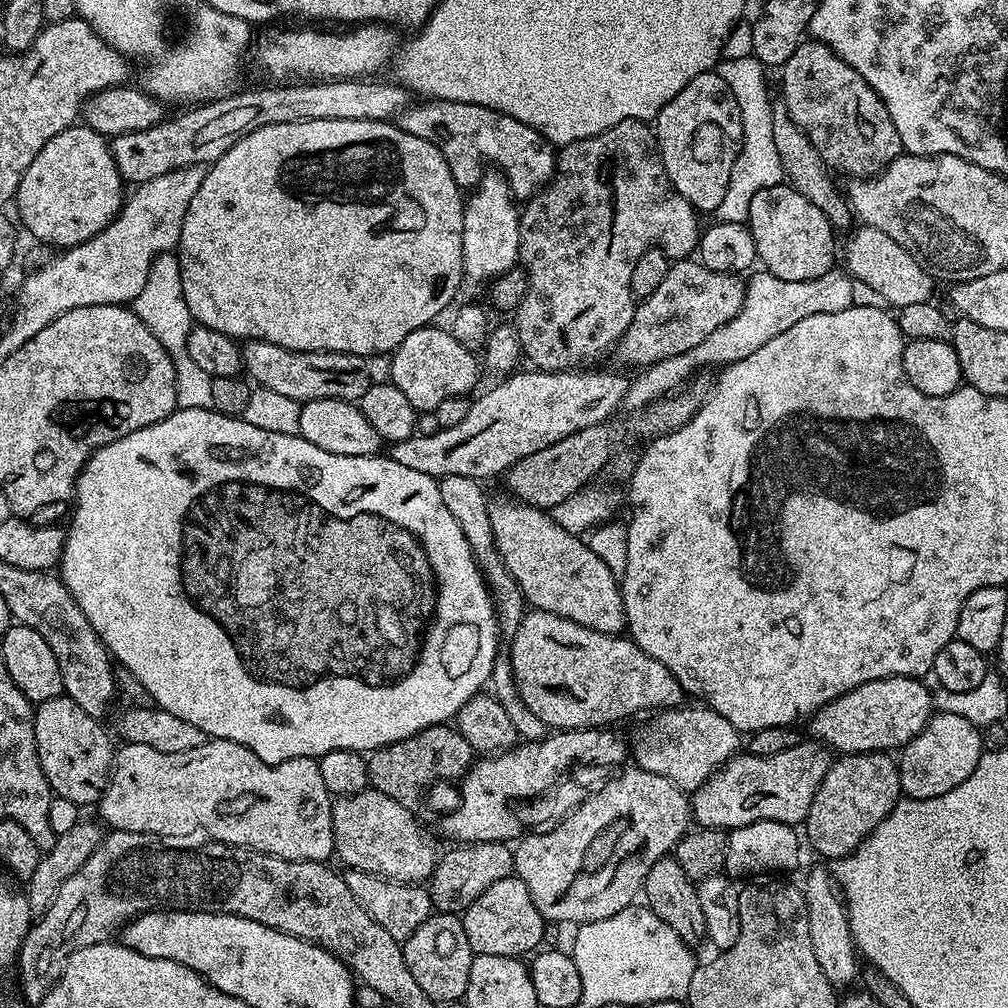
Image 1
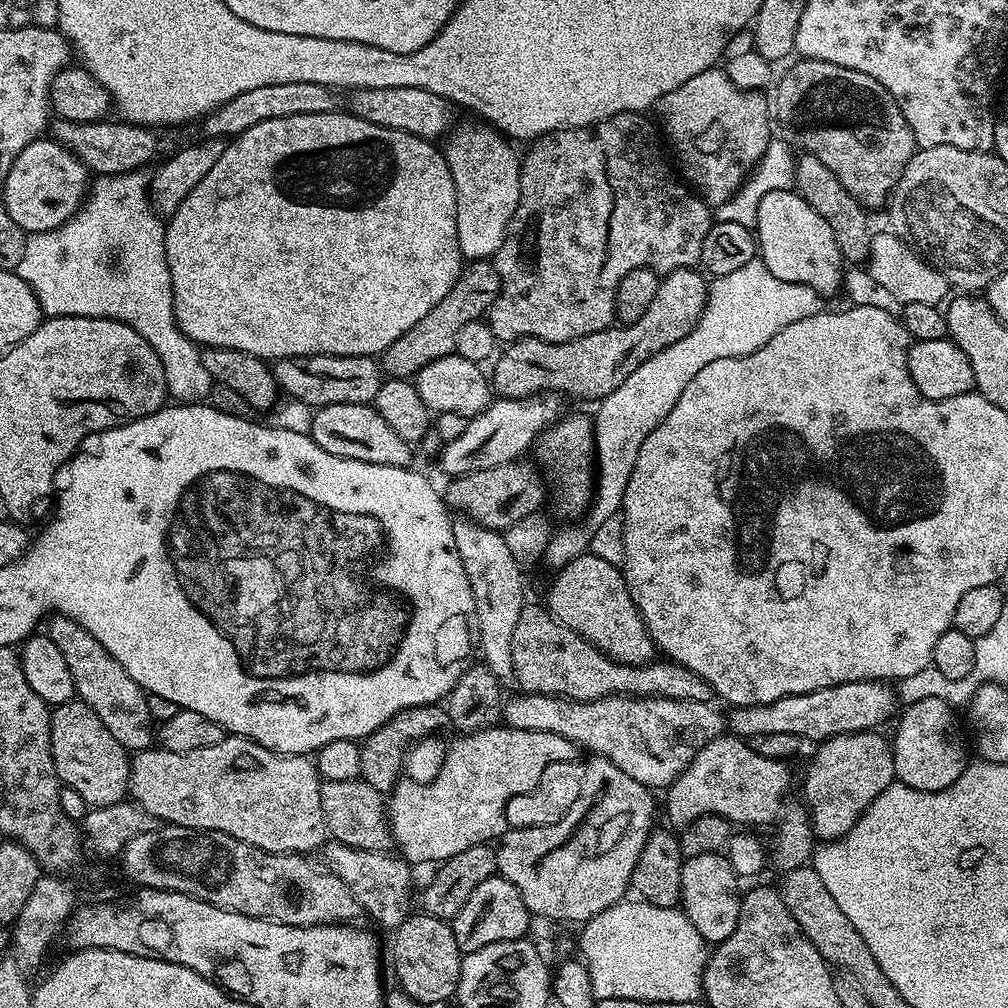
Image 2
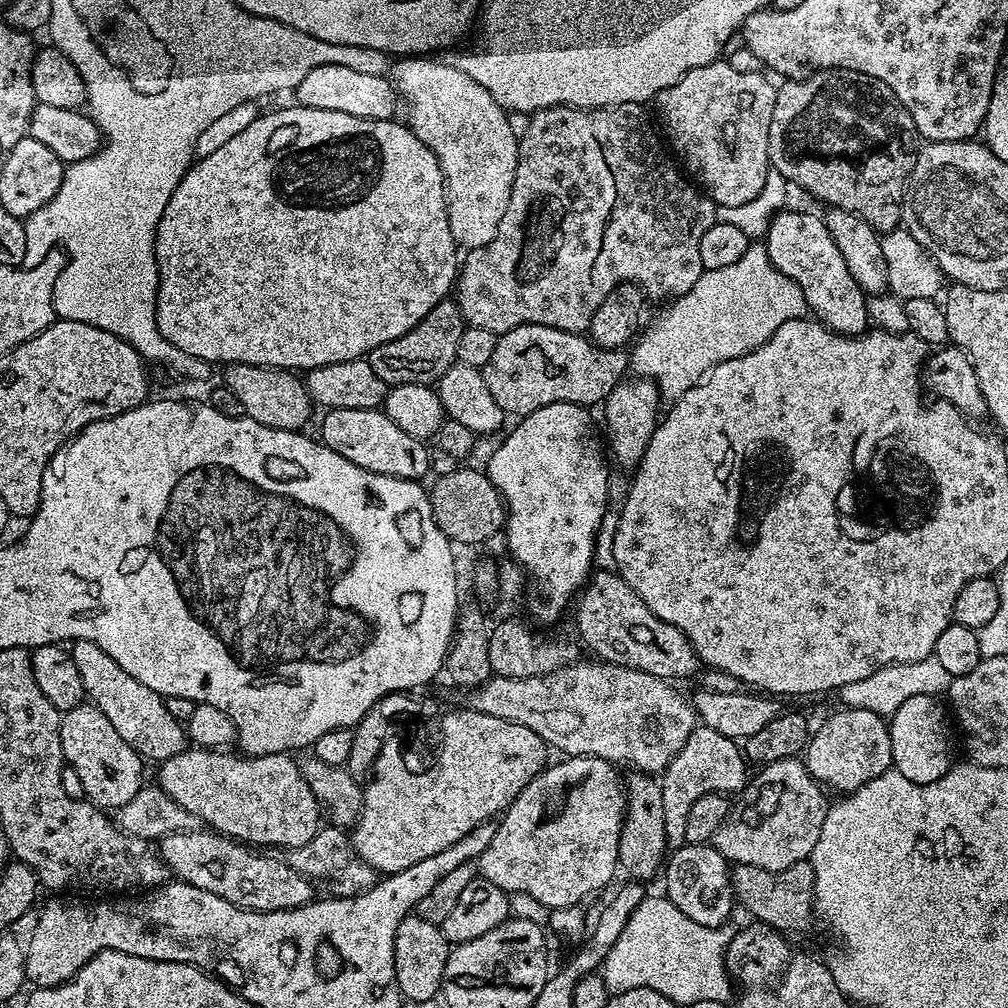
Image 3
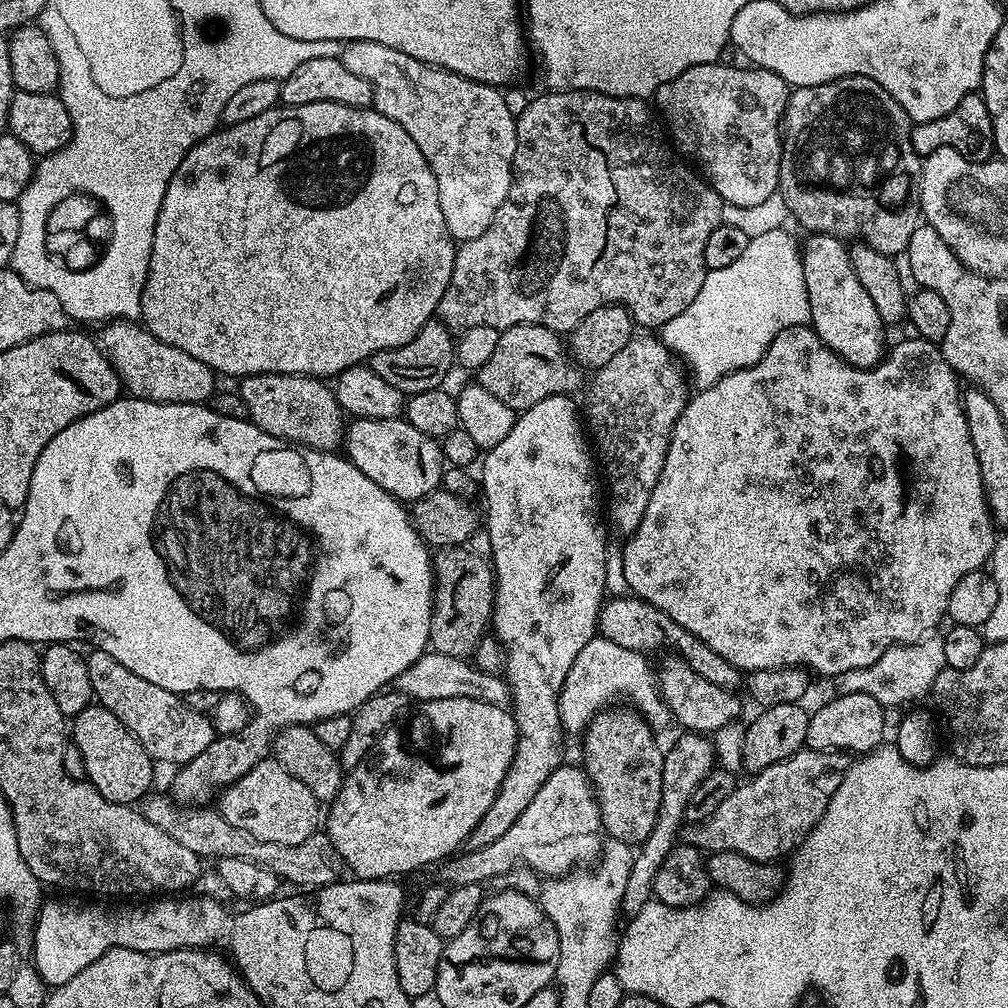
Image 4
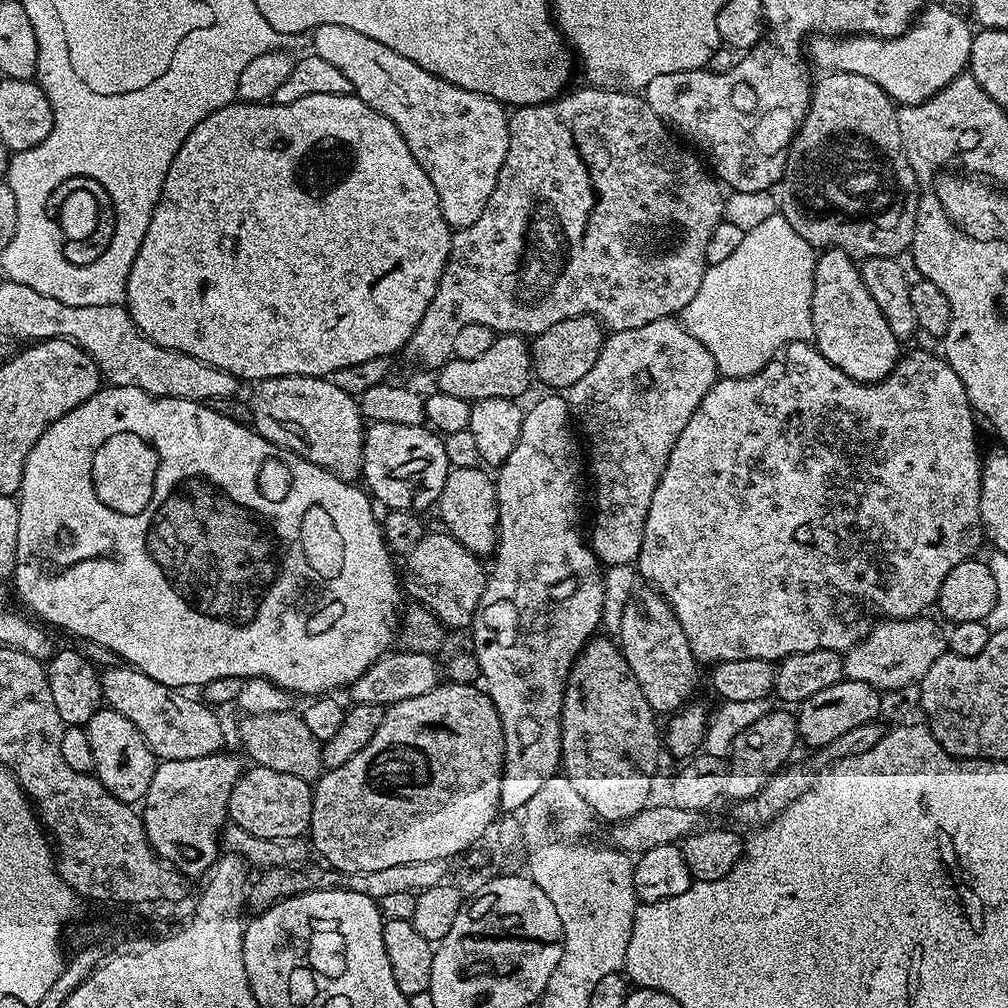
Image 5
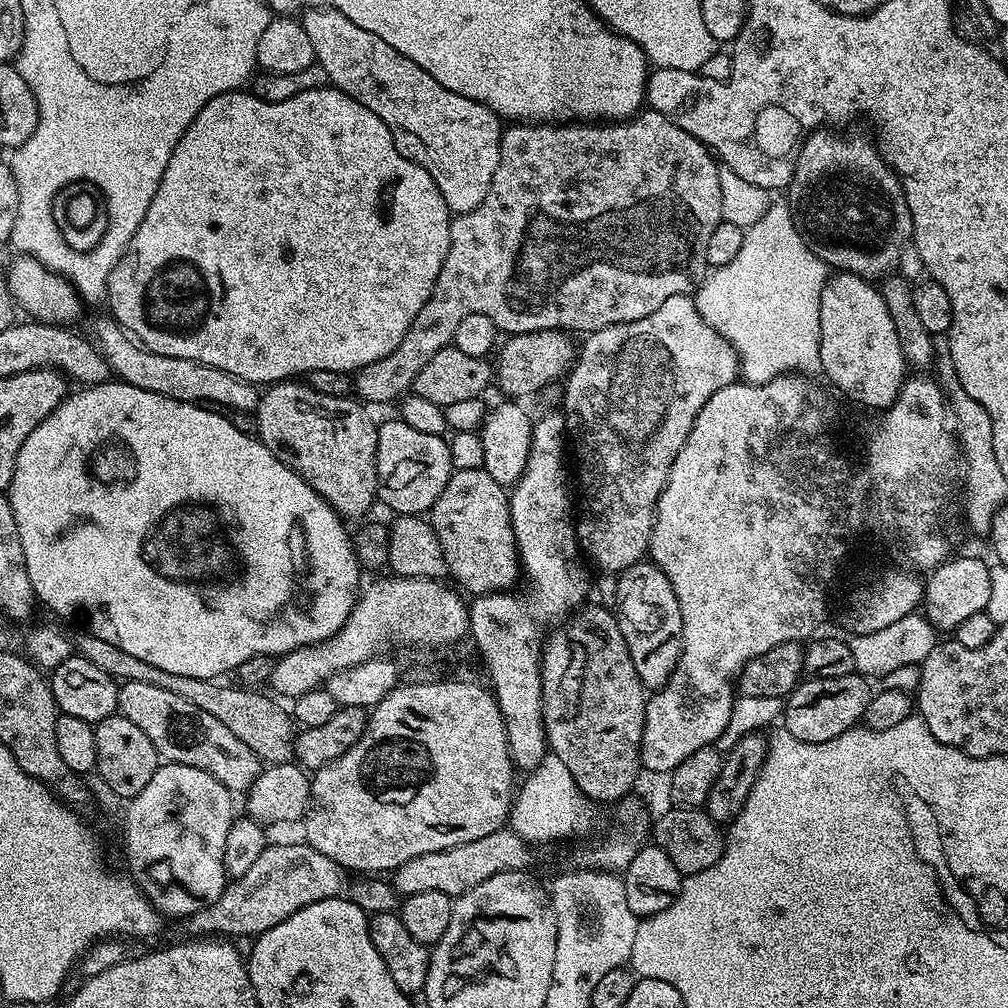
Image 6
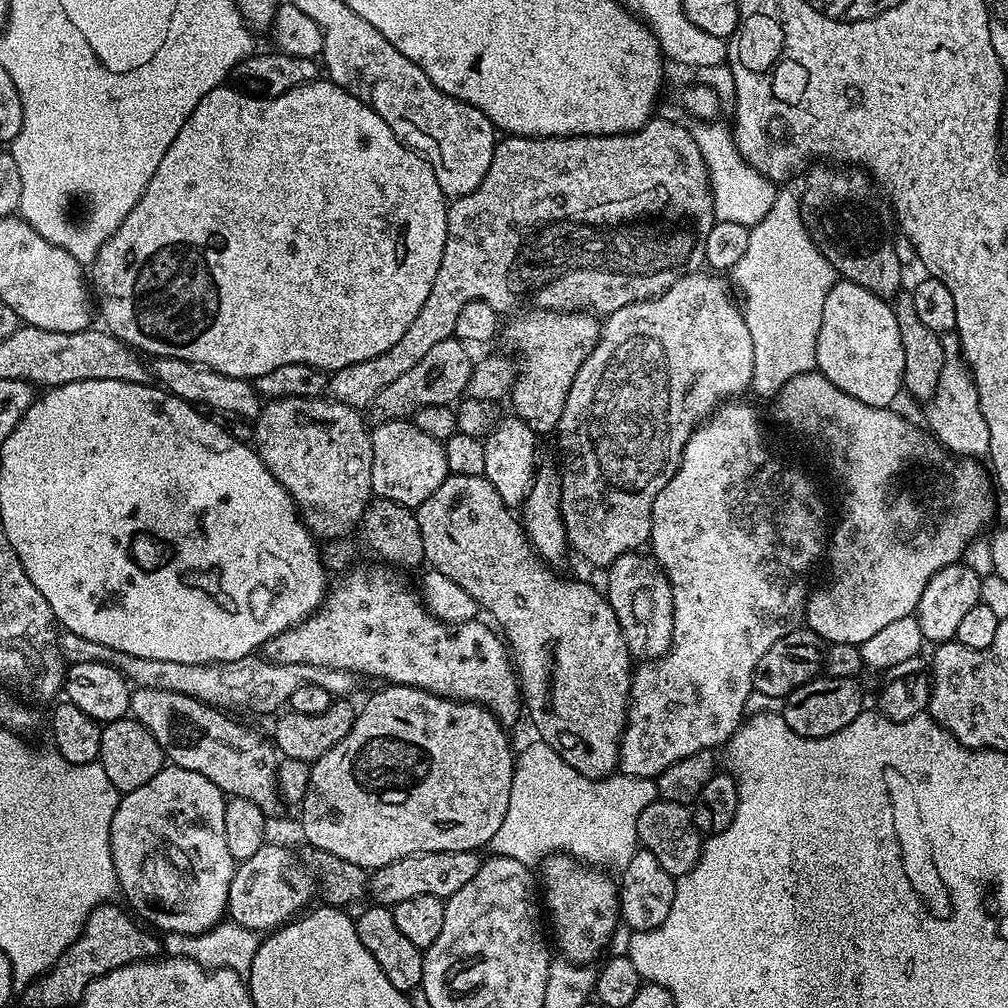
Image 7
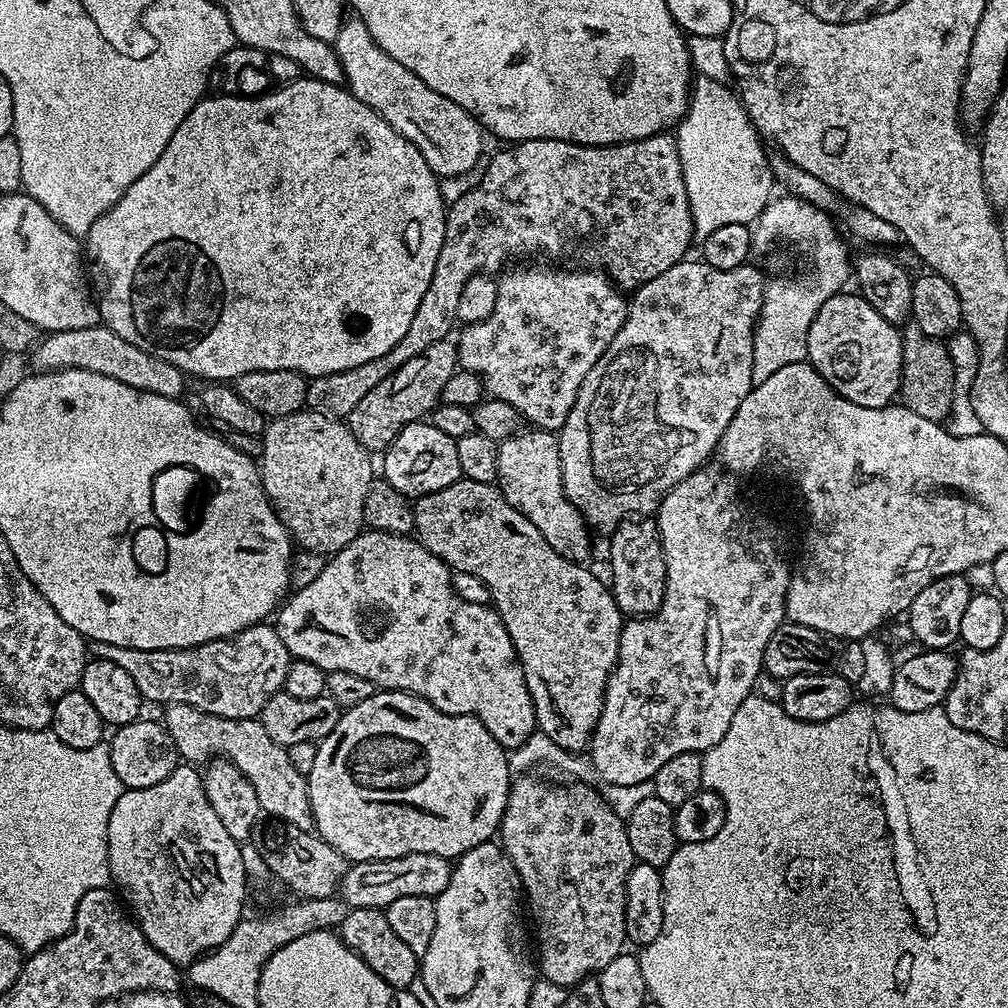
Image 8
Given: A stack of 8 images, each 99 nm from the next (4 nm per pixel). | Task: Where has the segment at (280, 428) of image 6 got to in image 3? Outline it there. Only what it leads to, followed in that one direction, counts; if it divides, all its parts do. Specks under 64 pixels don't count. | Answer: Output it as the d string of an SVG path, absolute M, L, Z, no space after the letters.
M230 364L223 369L222 384L238 396L245 407L245 415L262 426L281 428L287 432L307 429L314 405L308 385L295 371L286 368L263 368L249 364Z

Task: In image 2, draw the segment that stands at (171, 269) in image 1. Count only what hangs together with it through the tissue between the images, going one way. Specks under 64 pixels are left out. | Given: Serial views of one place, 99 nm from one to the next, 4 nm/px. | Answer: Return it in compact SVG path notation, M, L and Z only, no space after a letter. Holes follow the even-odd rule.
M137 170L123 172L120 176L93 179L84 203L72 219L49 232L33 232L25 239L24 257L18 271L34 290L45 317L110 318L134 326L134 330L138 330L138 334L142 334L142 338L154 346L154 354L158 354L162 362L169 397L182 404L198 404L208 400L214 381L210 370L206 370L202 362L201 349L193 340L186 338L186 334L182 334L174 318L174 290L164 245L165 225L150 199L150 180L144 174ZM115 252L116 268L111 260Z

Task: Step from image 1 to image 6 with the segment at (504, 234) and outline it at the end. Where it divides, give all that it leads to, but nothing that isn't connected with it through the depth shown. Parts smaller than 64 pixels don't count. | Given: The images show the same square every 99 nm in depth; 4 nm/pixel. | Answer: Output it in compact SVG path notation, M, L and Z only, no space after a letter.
M305 8L299 22L306 30L306 34L310 34L310 42L314 42L316 63L322 70L326 70L328 84L340 89L350 98L362 102L366 110L378 114L378 118L386 122L400 153L418 166L422 166L430 174L430 178L434 178L449 213L459 214L477 208L490 190L494 170L498 170L502 135L501 117L476 100L467 100L454 94L454 90L446 90L446 86L434 82L434 78L430 78L430 74L426 74L422 66L398 54L398 50L394 50L394 46L386 46L386 42L382 42L378 34L362 30L362 26L350 22L350 18L346 18L346 14L338 10Z

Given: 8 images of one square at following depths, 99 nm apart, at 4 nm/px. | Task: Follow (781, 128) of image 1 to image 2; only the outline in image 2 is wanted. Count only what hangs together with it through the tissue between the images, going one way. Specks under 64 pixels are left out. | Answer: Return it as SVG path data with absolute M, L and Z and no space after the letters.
M807 154L801 155L795 161L795 168L795 191L799 192L800 197L807 204L814 206L814 210L818 210L818 214L822 214L822 218L826 218L830 231L834 233L834 242L838 242L838 250L845 262L852 266L863 265L868 259L874 233L873 226L868 225L869 213L864 205L859 204L850 195L846 186L842 186L842 182L838 182L836 175L828 167L822 166L822 162L818 162L818 158Z

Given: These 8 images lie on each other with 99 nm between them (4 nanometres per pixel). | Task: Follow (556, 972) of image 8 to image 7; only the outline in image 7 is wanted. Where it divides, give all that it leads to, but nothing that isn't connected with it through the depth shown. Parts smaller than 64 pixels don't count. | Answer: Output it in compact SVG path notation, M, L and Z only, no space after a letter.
M565 854L551 855L539 865L542 904L552 915L552 928L556 931L556 944L563 959L588 964L603 948L605 951L611 945L612 935L621 923L620 890L617 881L606 873Z

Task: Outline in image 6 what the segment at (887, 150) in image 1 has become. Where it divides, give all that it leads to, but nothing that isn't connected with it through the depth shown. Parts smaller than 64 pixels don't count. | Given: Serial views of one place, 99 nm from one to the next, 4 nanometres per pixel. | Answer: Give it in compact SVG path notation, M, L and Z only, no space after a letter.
M816 130L811 133L812 136L800 148L800 153L794 156L796 169L792 175L792 180L789 182L786 189L786 203L789 210L792 212L794 226L797 227L798 234L805 240L805 244L818 256L824 260L824 263L829 269L839 270L840 272L848 272L852 276L861 276L863 280L869 282L879 281L881 278L895 273L896 268L900 264L900 255L904 252L904 243L909 243L912 235L912 215L908 209L908 203L904 197L904 186L892 165L884 161L880 154L880 149L875 143L872 144L864 136L839 136L839 131L836 130Z

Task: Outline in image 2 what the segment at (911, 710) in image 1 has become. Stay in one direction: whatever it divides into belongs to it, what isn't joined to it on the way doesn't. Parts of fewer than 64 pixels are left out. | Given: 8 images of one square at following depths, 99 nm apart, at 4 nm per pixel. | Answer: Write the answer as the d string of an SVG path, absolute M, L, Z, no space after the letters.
M859 680L806 694L778 698L778 702L773 704L732 708L730 714L727 713L726 724L741 738L751 738L758 734L794 734L804 742L808 740L819 742L838 734L871 732L879 729L881 727L879 724L893 719L897 711L896 706L898 708L897 693L887 683L878 680Z

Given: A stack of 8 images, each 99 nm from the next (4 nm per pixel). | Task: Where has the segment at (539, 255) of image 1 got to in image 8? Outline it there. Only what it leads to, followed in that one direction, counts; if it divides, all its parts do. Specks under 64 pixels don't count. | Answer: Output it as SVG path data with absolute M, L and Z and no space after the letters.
M675 135L651 136L641 140L633 140L631 144L601 145L572 144L569 140L521 140L511 146L501 148L504 149L501 152L494 153L492 161L488 165L486 165L487 163L483 165L483 168L485 168L484 173L480 176L480 181L477 184L476 182L473 183L468 192L462 194L457 201L452 202L447 209L444 217L446 230L442 238L442 250L438 250L438 262L434 265L434 278L430 278L430 286L426 286L426 295L422 297L418 311L414 313L414 322L410 322L410 330L406 330L406 338L402 338L402 342L398 342L398 346L394 346L394 350L390 350L390 354L382 354L382 358L374 358L362 366L354 366L354 370L311 377L308 381L307 407L309 409L325 412L327 416L346 418L350 414L350 410L354 410L354 406L358 406L358 402L362 402L362 398L366 398L366 394L370 394L370 390L374 390L374 386L378 386L378 382L390 378L390 374L394 374L406 362L410 362L410 358L424 355L430 346L434 346L434 342L449 339L450 333L448 331L451 330L452 324L457 323L458 298L462 298L462 290L466 286L466 282L470 282L472 276L495 273L495 268L501 267L500 269L503 269L505 267L504 259L507 256L528 256L531 252L536 251L548 251L556 256L559 252L572 252L580 244L580 256L588 263L585 265L597 266L602 269L608 279L621 289L635 290L646 282L650 282L650 278L658 278L658 274L670 270L670 266L674 266L679 260L683 260L689 255L688 247L692 244L692 238L694 239L693 218L691 216L690 198L687 197L686 192L686 182L683 181L682 162L679 161Z

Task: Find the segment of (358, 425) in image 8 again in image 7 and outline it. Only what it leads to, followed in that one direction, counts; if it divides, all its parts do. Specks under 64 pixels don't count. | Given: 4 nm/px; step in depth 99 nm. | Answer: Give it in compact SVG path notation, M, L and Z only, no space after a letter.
M453 338L438 342L438 346L430 349L430 354L418 362L418 366L406 370L402 378L386 386L382 394L378 394L374 411L380 415L381 421L403 420L411 417L420 408L426 406L455 405L467 393L470 374L474 363L473 357L468 357L469 349L461 341Z

